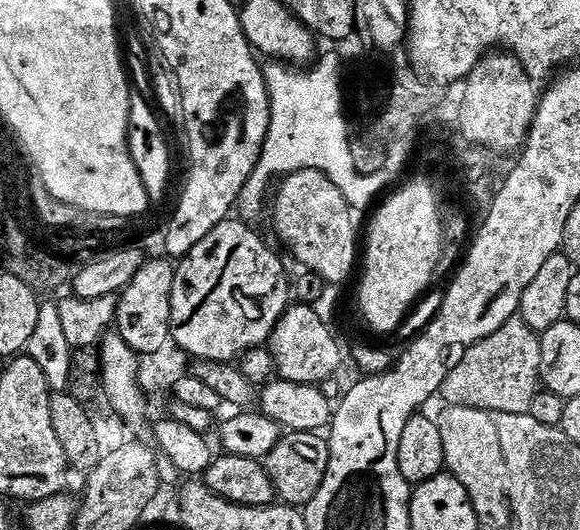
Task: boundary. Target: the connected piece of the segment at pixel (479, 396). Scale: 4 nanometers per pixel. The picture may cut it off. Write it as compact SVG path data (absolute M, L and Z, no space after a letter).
M516 316L508 320L493 336L482 338L462 351L463 359L448 369L441 398L447 406L464 406L493 412L526 414L541 390L540 335Z

